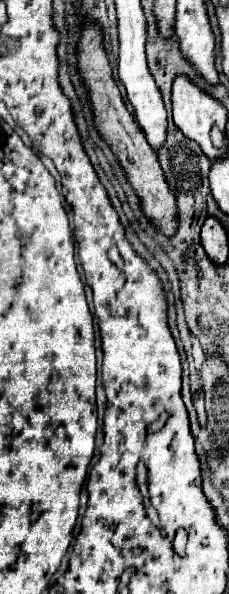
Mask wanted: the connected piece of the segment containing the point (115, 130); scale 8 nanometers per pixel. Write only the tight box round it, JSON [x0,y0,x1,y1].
[78,25,176,237]

